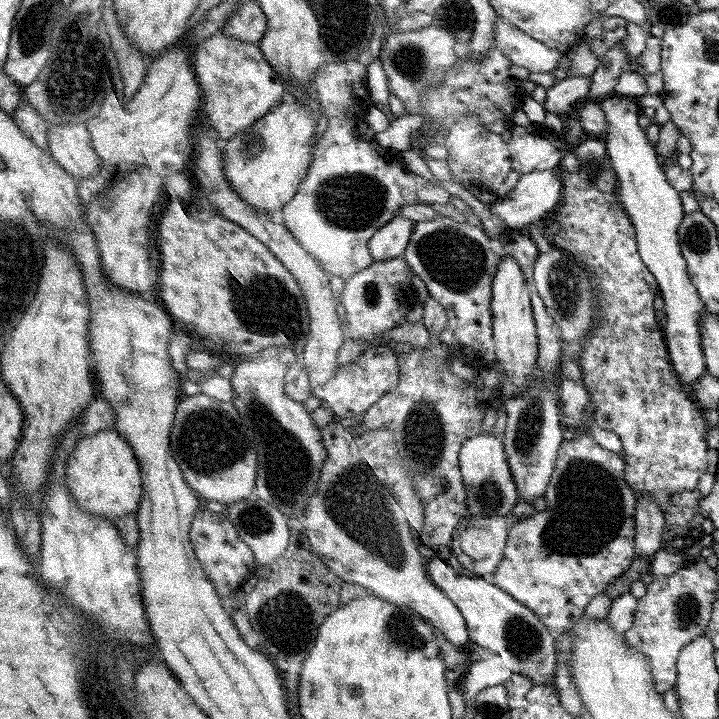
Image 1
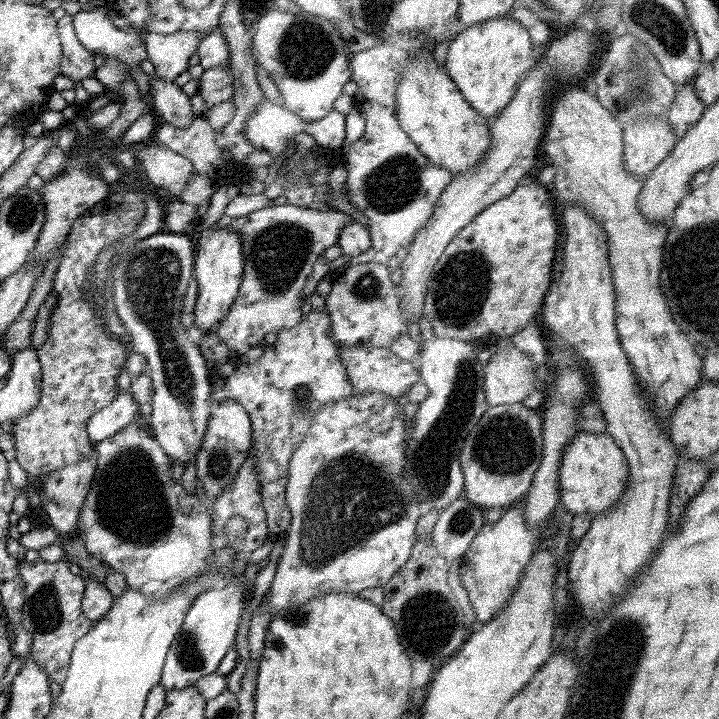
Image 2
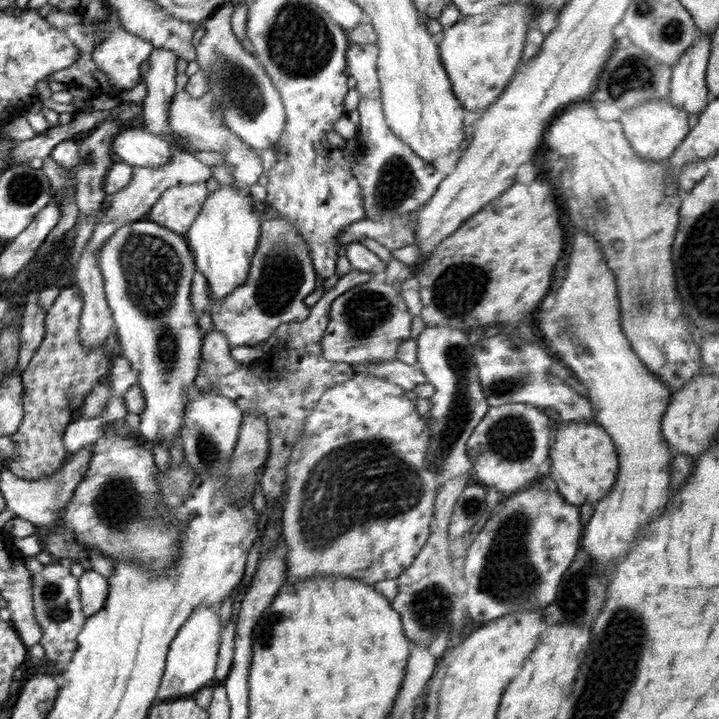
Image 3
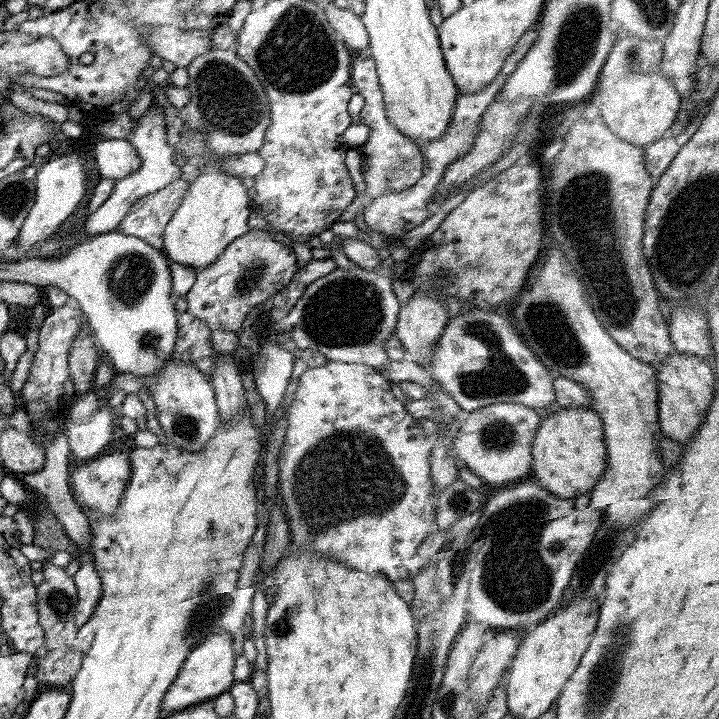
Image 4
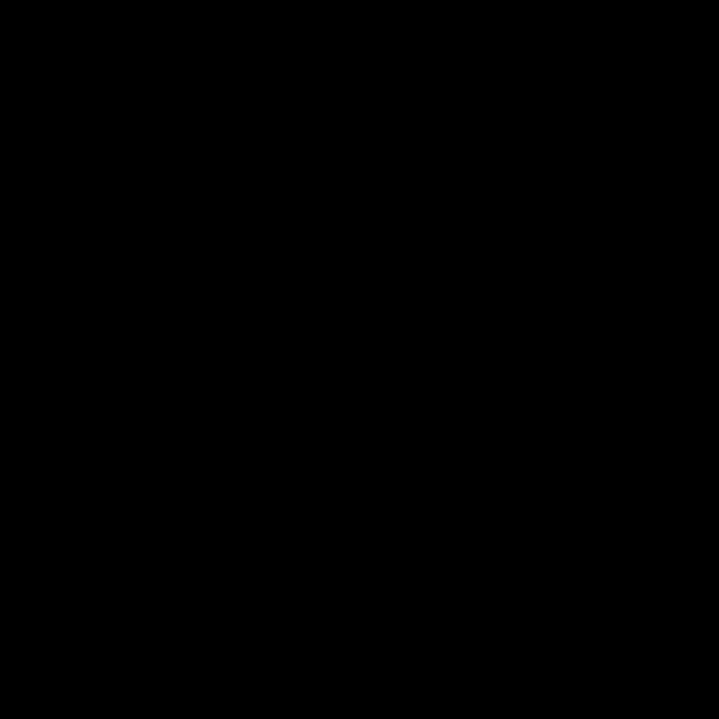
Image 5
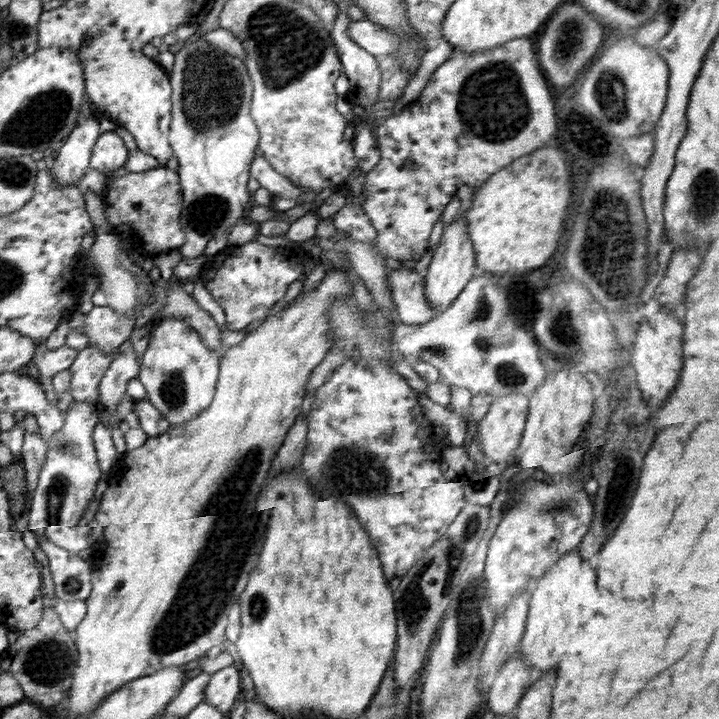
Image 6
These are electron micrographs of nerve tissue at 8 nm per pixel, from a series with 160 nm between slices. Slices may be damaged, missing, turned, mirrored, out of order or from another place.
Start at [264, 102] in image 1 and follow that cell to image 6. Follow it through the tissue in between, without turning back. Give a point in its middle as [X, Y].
[509, 3]

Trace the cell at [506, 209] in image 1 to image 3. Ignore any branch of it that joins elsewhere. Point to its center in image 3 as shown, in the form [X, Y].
[137, 147]

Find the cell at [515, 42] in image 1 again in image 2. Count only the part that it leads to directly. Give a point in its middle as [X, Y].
[170, 53]

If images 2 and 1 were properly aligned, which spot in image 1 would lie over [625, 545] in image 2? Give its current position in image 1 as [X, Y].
[80, 530]

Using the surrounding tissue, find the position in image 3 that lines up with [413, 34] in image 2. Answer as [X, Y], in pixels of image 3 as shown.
[406, 36]

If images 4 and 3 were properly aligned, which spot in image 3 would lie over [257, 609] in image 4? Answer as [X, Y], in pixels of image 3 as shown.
[234, 613]

